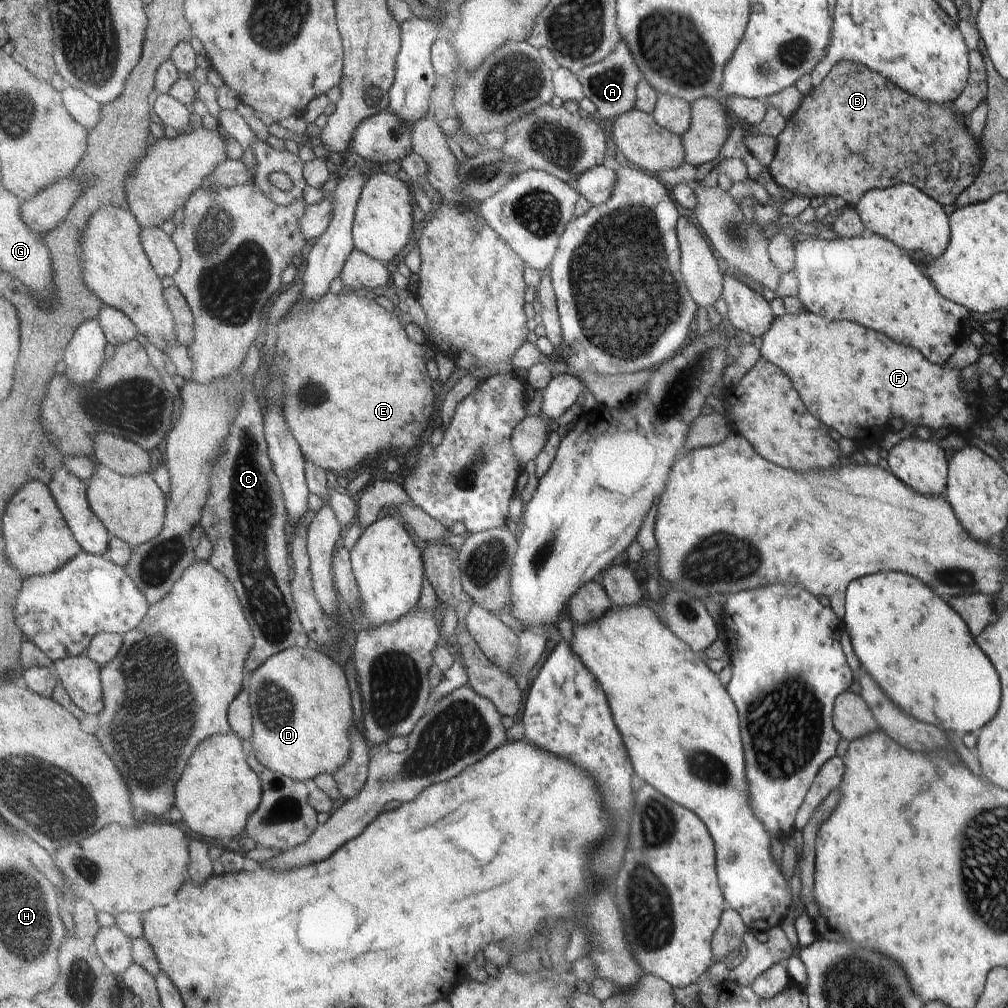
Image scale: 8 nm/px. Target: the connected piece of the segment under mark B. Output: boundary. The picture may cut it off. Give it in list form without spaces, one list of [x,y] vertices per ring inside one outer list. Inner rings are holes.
[[[841,60],[837,62],[829,71],[829,74],[823,78],[819,86],[812,88],[809,93],[804,95],[801,99],[801,104],[797,110],[791,114],[791,118],[786,120],[784,128],[776,135],[776,147],[773,158],[767,167],[767,171],[780,187],[787,188],[789,192],[797,195],[806,195],[815,202],[828,196],[839,196],[846,202],[846,206],[854,207],[861,195],[868,190],[882,189],[893,186],[897,183],[909,183],[916,186],[922,193],[931,197],[935,202],[941,206],[945,204],[954,204],[955,198],[961,194],[961,190],[965,190],[974,180],[975,176],[981,170],[981,149],[978,141],[971,138],[967,129],[965,128],[964,117],[959,112],[953,112],[950,102],[943,102],[943,104],[935,104],[934,102],[923,102],[904,90],[897,88],[892,82],[883,78],[880,74],[869,70],[866,66],[859,64],[859,62],[851,62],[850,60]]]

